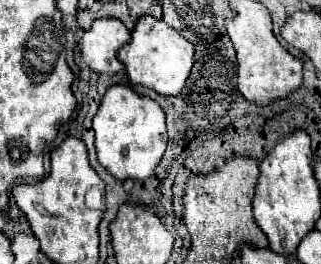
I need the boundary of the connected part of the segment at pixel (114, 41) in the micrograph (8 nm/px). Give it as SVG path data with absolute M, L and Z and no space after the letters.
M98 18L80 40L82 60L90 70L98 74L116 74L124 70L124 64L116 58L116 52L128 40L130 30L122 22L118 22L116 18Z

